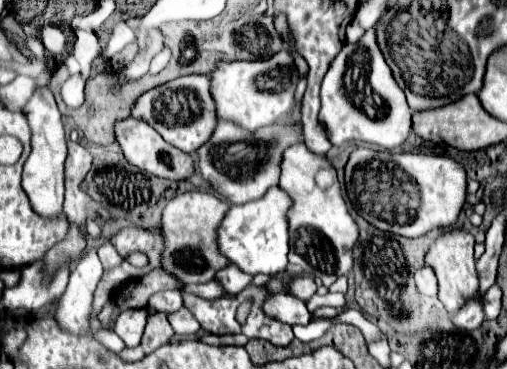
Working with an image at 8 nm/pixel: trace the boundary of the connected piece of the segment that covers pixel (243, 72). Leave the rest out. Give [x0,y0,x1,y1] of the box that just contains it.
[210,49,300,131]

